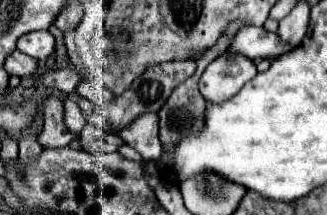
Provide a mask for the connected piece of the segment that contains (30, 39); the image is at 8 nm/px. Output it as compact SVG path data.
M48 29L26 33L18 39L18 49L34 59L46 59L54 51L56 39Z

